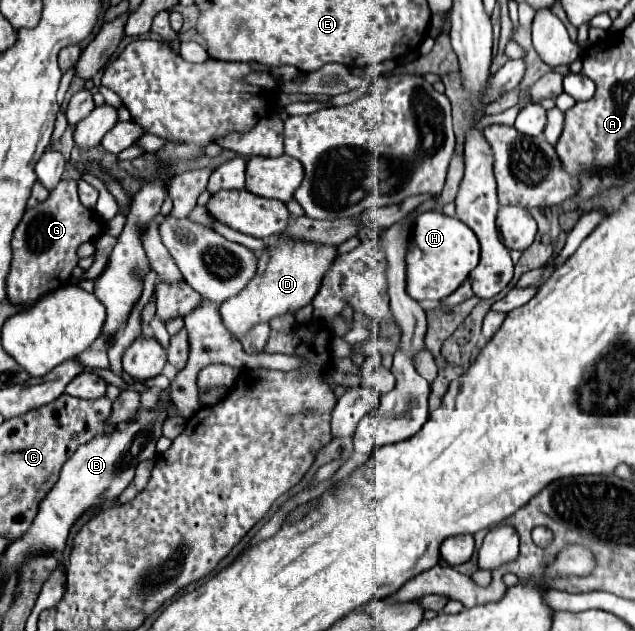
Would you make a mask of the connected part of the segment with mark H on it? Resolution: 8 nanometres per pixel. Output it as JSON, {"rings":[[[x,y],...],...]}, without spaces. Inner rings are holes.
{"rings":[[[426,211],[416,217],[412,243],[406,255],[408,267],[408,295],[416,301],[432,299],[440,301],[454,293],[468,273],[478,265],[480,245],[474,231],[456,217],[448,217],[440,211]]]}

